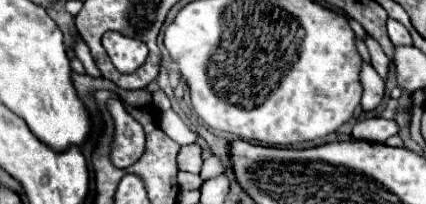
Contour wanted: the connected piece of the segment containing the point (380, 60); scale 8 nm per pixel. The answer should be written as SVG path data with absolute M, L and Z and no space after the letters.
M366 35L364 43L366 43L368 51L370 51L370 65L372 65L372 67L374 67L374 69L380 73L380 77L382 77L382 79L386 79L386 77L388 77L390 59L384 55L382 47L378 45L378 41L374 41L370 35Z

